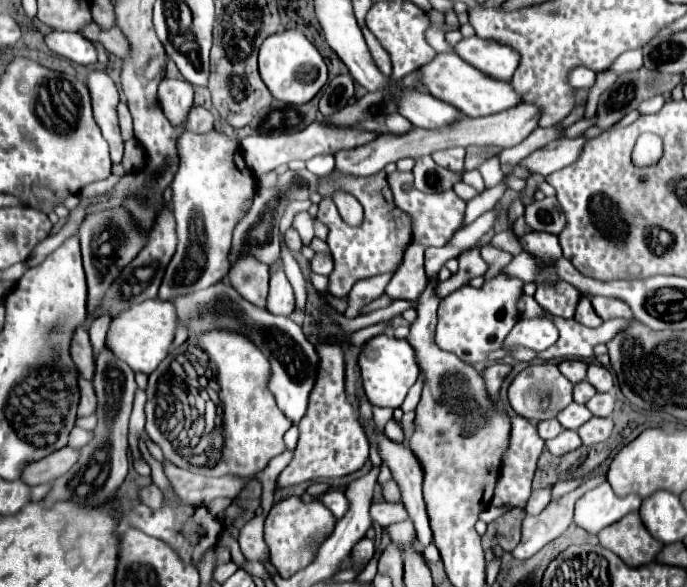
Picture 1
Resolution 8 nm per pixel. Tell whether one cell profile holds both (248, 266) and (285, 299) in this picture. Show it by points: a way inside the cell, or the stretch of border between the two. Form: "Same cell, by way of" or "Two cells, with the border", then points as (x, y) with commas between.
Two cells, with the border (267, 309), (271, 273)

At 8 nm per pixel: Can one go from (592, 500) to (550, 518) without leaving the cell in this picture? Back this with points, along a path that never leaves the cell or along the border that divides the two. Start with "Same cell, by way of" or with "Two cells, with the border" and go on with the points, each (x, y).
Two cells, with the border (574, 522), (574, 506), (577, 502), (577, 499), (580, 499), (587, 491), (594, 489), (597, 485), (604, 483), (606, 480)

